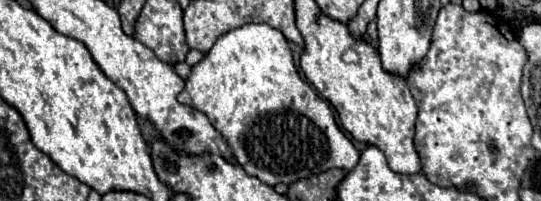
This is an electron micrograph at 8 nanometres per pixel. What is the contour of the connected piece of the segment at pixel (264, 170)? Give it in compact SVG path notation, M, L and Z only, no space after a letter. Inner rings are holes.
M248 23L224 33L206 53L206 57L192 67L178 101L202 111L214 129L220 131L228 141L236 161L244 167L244 171L268 185L290 185L298 179L310 177L312 173L318 175L334 167L350 171L360 159L360 153L352 141L338 129L330 103L318 97L312 85L300 77L286 37L266 23Z

